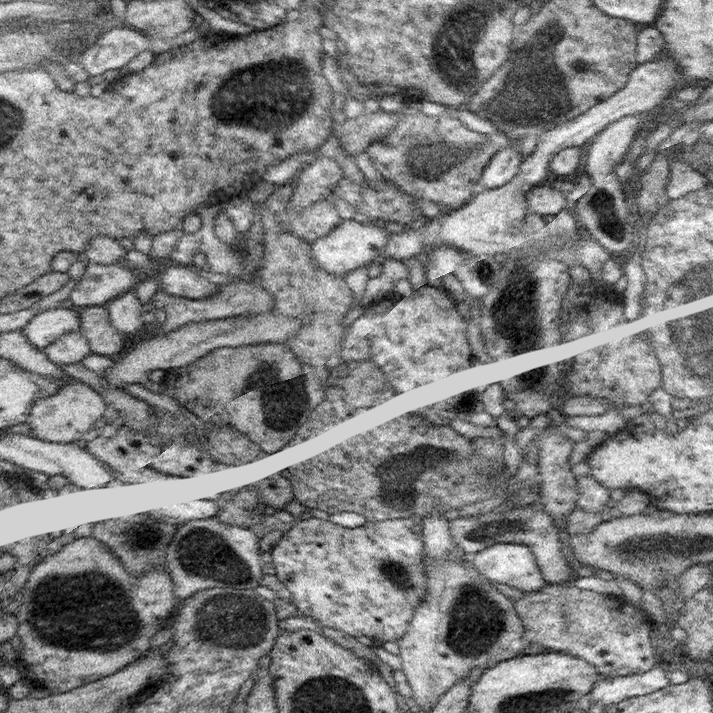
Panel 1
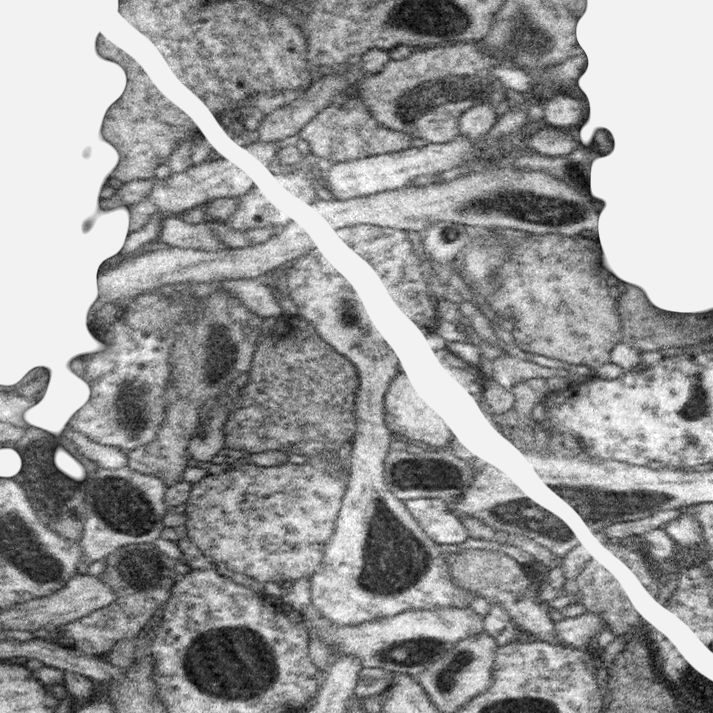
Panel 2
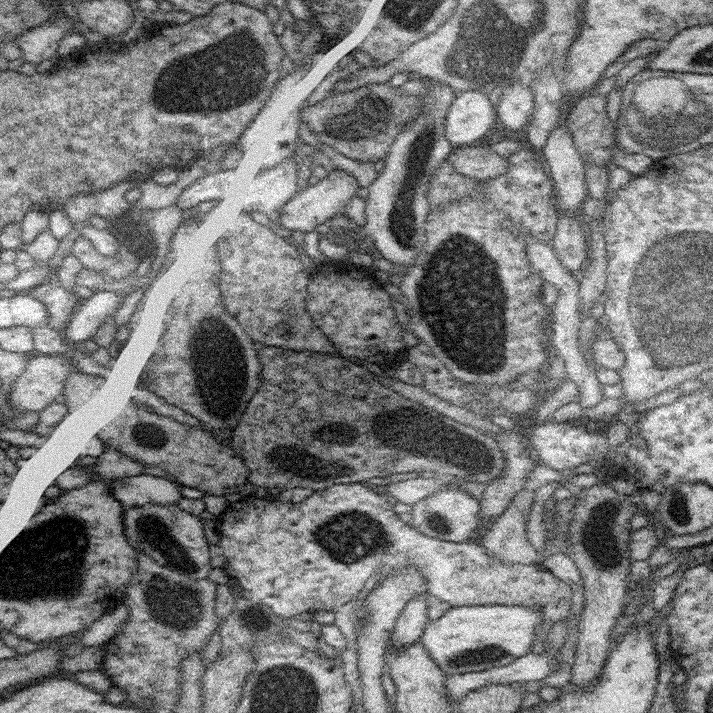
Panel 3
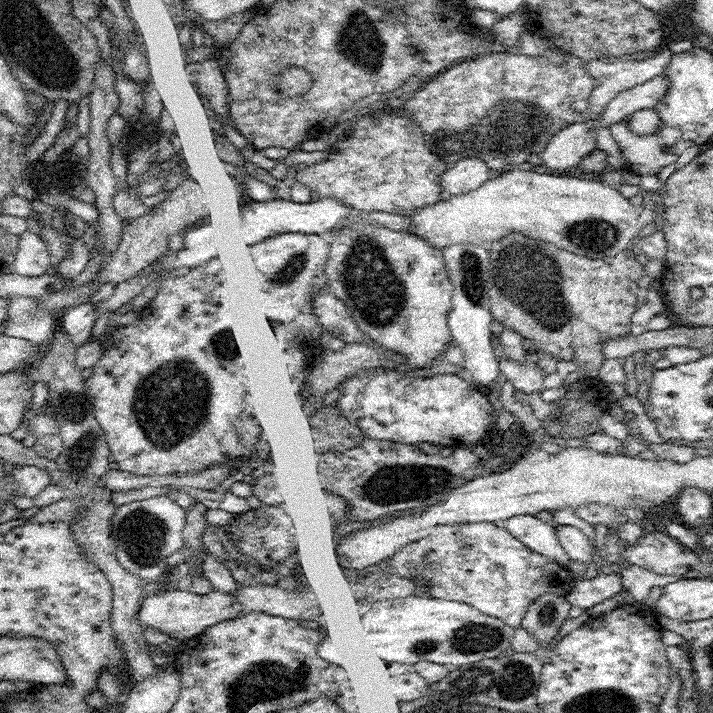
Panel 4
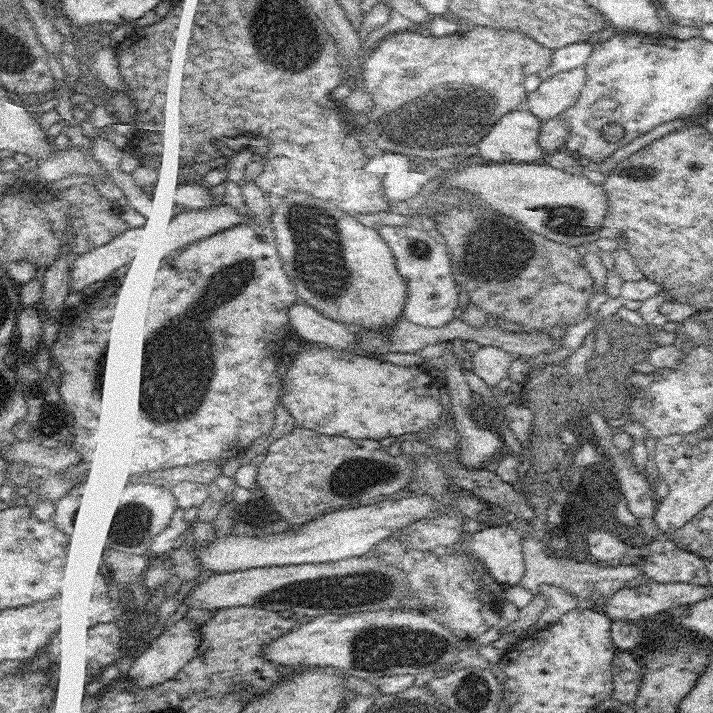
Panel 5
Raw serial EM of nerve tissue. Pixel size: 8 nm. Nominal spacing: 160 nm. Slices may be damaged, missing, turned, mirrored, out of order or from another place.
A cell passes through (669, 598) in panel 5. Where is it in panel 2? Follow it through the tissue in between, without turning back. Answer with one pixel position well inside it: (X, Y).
(578, 631)

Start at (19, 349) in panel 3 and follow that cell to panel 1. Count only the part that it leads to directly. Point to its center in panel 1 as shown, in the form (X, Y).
(72, 346)

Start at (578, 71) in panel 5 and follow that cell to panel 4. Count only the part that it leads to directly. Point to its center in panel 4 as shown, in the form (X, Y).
(646, 97)

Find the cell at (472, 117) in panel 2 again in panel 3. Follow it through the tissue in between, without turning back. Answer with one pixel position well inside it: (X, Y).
(471, 114)

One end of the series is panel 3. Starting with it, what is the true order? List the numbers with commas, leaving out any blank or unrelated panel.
3, 1, 2, 4, 5

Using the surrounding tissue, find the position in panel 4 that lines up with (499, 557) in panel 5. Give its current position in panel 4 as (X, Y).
(540, 548)

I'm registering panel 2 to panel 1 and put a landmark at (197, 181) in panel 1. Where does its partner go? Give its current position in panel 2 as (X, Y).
(169, 132)

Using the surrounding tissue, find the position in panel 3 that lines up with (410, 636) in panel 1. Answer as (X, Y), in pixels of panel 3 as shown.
(353, 598)

